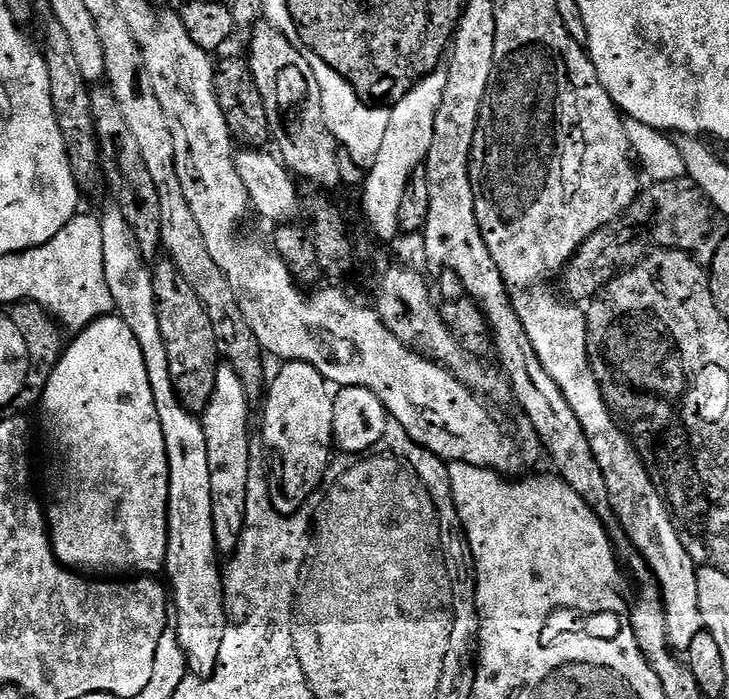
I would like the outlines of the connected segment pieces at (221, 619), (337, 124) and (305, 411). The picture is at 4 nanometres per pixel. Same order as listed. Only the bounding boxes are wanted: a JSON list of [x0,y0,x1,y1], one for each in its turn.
[[99,206,228,678],[311,60,390,168],[263,360,334,516]]

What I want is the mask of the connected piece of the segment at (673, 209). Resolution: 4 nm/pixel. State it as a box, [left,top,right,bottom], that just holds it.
[562,176,712,302]

